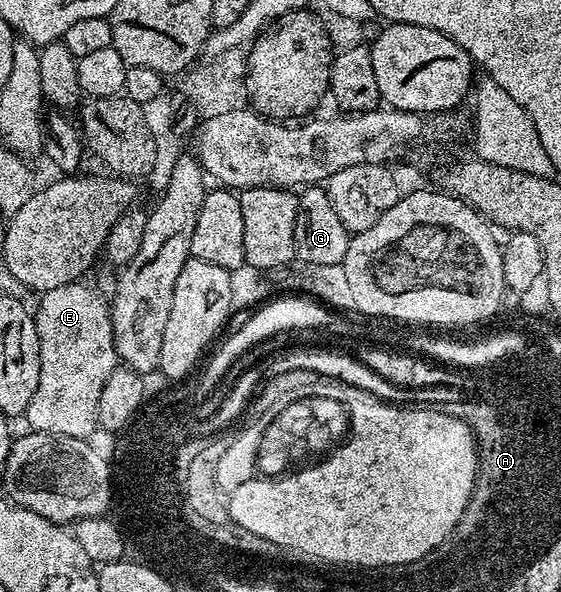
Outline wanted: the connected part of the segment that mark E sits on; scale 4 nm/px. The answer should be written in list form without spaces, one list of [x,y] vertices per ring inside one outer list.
[[[76,281],[44,291],[38,296],[39,304],[33,307],[41,353],[41,377],[37,381],[37,393],[33,393],[33,401],[29,401],[25,416],[25,422],[31,431],[90,440],[91,434],[99,427],[97,401],[101,401],[101,389],[105,389],[109,373],[113,373],[117,366],[117,356],[108,300],[102,299],[93,288],[86,287],[85,284],[86,282]]]

